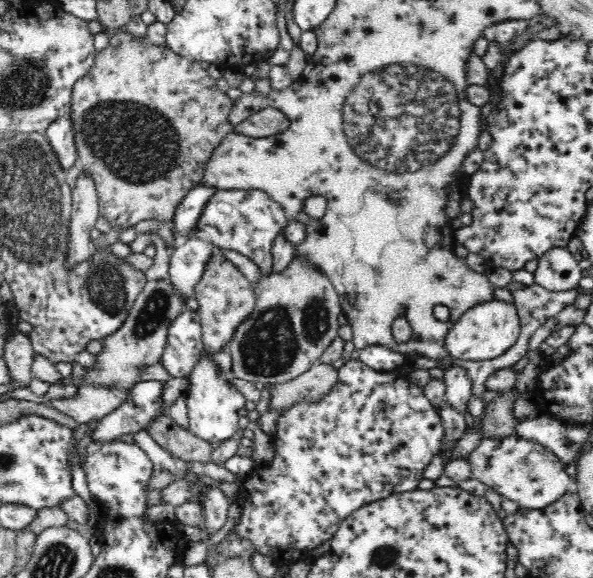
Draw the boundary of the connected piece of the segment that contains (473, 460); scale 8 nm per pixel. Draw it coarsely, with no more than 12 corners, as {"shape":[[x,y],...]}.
{"shape":[[482,432],[472,478],[521,508],[543,509],[571,478],[533,439]]}

